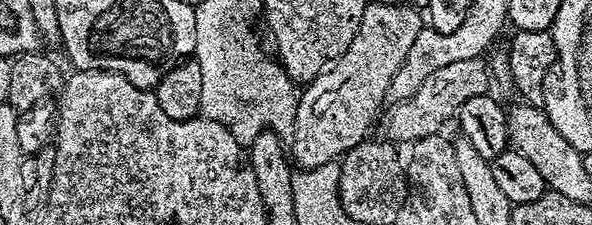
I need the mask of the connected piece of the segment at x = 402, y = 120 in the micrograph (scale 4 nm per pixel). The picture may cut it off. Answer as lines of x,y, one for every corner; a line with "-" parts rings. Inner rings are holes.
484,57
462,59
459,63
449,63
447,67
434,71
434,75
427,77
422,87
414,91
414,95
410,95
405,101
393,104
392,110
391,108
387,110
387,113
389,112
387,140
393,143
401,143
400,141
411,143
440,133
443,125
451,117
453,120
459,114
466,99
474,99
474,95
488,93
490,89
488,84
493,84
493,81
489,62

